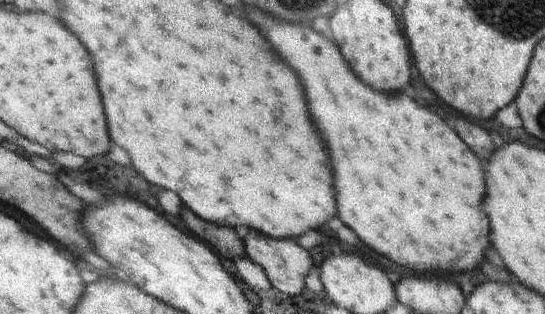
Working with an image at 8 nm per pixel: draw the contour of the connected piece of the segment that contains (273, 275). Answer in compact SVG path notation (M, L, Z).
M254 229L246 231L243 238L244 249L246 249L246 256L250 258L256 265L262 267L262 271L270 280L270 283L278 291L294 297L300 295L305 287L306 275L310 273L310 267L314 267L311 252L305 248L300 247L297 242L290 241L290 239L272 239L266 237L262 233L256 233Z

